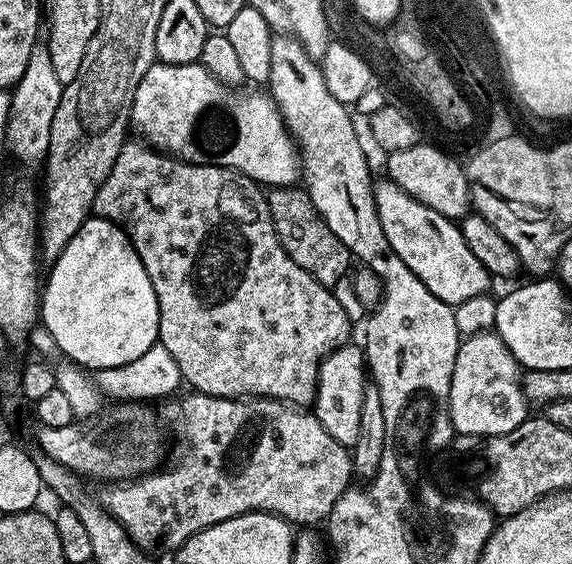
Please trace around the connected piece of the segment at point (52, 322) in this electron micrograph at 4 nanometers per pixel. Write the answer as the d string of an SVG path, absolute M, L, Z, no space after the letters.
M89 216L88 220L82 223L82 227L74 235L74 239L70 239L70 243L66 243L62 255L58 255L58 259L51 262L49 269L52 270L48 273L48 281L46 277L42 285L39 320L42 322L50 341L52 337L53 343L68 356L65 358L69 362L89 371L105 369L106 367L122 367L122 363L130 363L133 359L138 359L138 355L143 355L145 351L150 351L150 347L157 344L160 336L160 316L158 315L158 299L154 295L154 287L150 283L150 275L146 275L146 267L142 267L142 259L138 259L138 255L124 230L118 228L114 222L108 221L105 217Z

